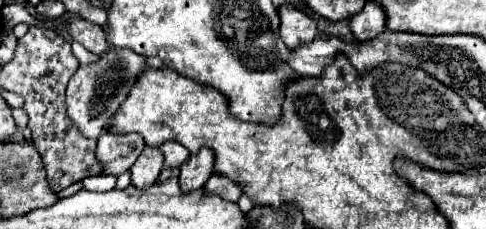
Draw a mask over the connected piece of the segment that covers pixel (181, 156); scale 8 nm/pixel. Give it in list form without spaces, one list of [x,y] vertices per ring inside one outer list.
[[[163,142],[159,148],[165,154],[165,166],[181,166],[189,156],[189,150],[179,142]]]

